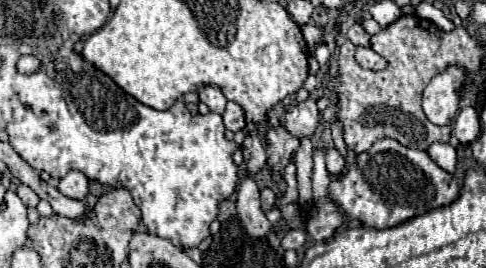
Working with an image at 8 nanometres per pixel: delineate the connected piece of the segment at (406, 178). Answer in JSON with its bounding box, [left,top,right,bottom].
[329,138,459,228]

